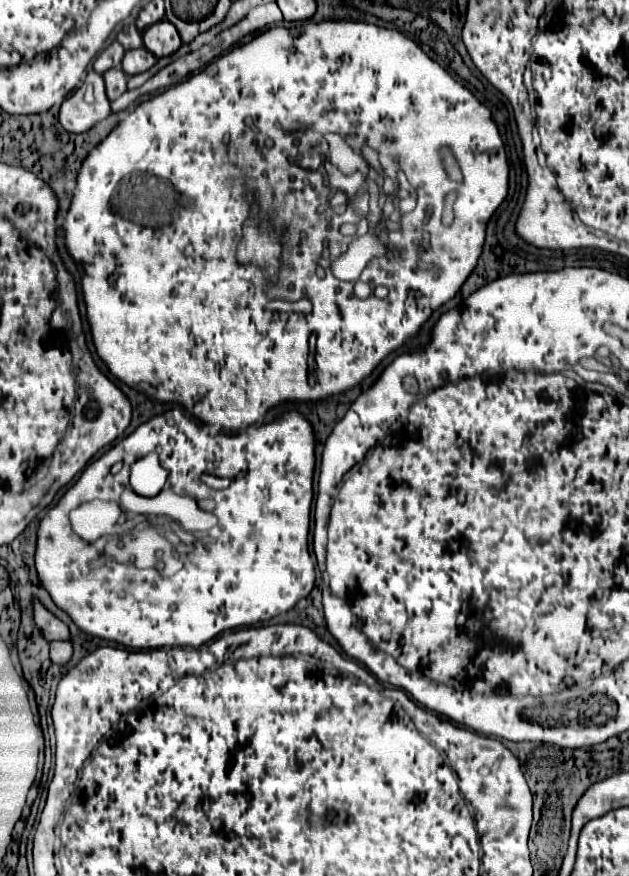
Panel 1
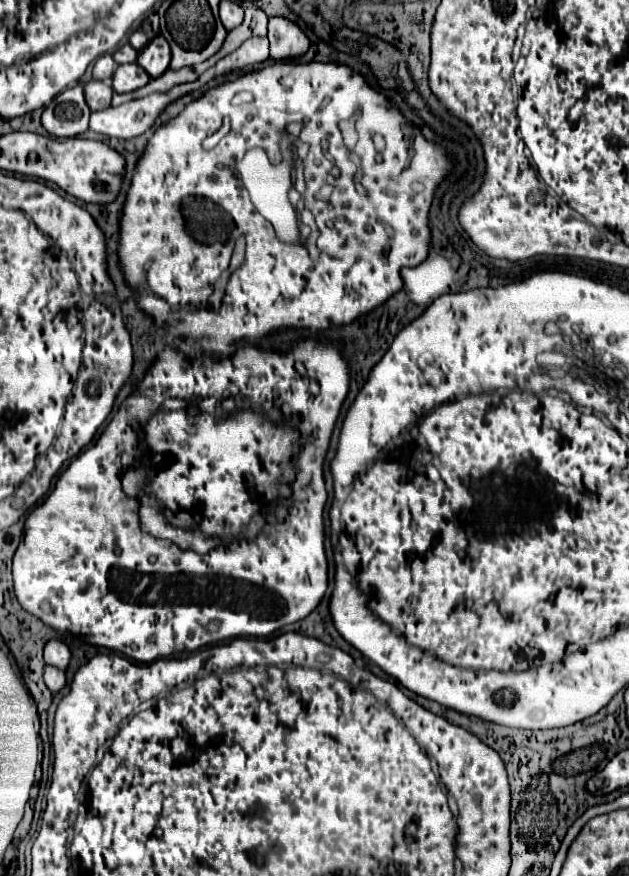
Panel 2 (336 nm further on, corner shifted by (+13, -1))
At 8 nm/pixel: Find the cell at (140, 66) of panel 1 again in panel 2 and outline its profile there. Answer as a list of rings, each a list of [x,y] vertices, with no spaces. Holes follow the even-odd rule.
[[[121,64],[117,68],[117,72],[113,74],[113,90],[117,94],[125,94],[125,92],[133,92],[137,88],[143,88],[147,82],[151,80],[151,76],[139,66],[139,64]]]

